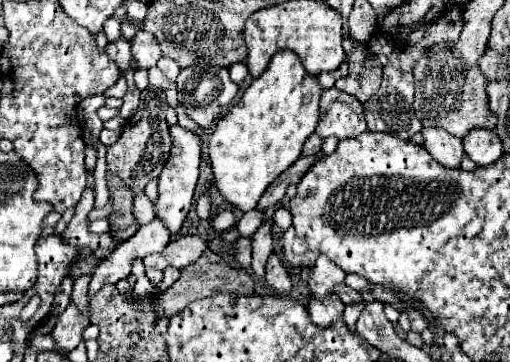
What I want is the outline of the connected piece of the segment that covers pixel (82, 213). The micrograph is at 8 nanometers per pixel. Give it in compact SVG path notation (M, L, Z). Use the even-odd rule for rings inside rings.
M89 173L87 177L87 187L85 187L85 193L79 201L79 205L75 207L75 215L73 219L69 221L67 229L63 231L63 239L65 241L71 241L71 245L75 245L77 249L81 247L91 247L93 251L95 249L112 249L113 240L109 233L103 235L93 235L89 231L89 213L93 209L93 197L95 197L95 189L93 189L95 181L93 181L93 173Z

